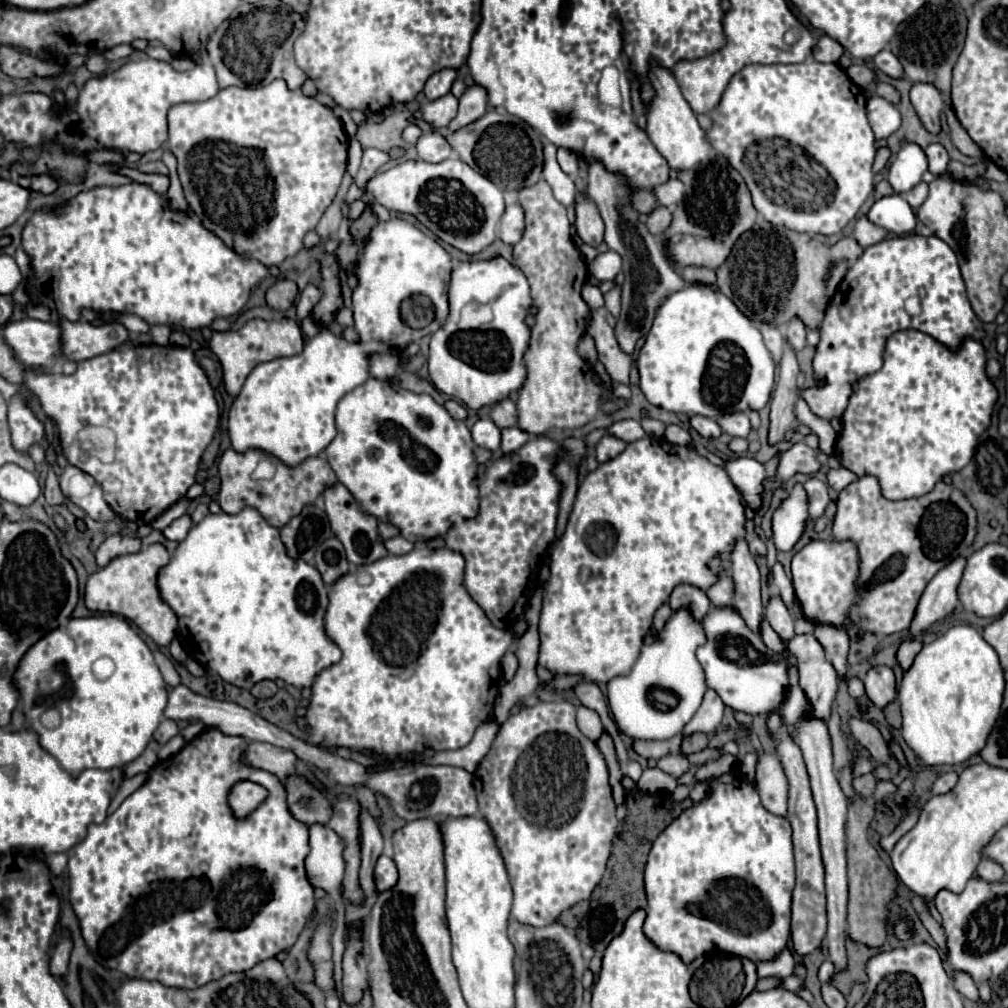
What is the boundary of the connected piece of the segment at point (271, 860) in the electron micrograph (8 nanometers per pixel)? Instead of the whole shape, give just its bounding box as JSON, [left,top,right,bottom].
[69,729,315,989]

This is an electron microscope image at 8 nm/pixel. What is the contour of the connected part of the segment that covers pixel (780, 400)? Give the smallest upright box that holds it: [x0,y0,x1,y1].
[769,345,799,445]

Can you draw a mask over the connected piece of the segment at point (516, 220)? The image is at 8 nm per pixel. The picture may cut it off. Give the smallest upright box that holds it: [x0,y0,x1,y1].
[501,205,525,245]

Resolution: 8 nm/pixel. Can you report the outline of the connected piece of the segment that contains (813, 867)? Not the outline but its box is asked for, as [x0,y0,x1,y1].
[767,709,827,957]

